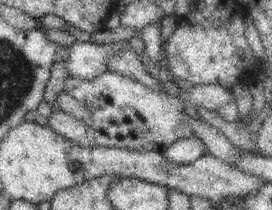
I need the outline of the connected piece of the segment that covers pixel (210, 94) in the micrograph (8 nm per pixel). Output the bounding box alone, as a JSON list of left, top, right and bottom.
[64,70,236,152]

